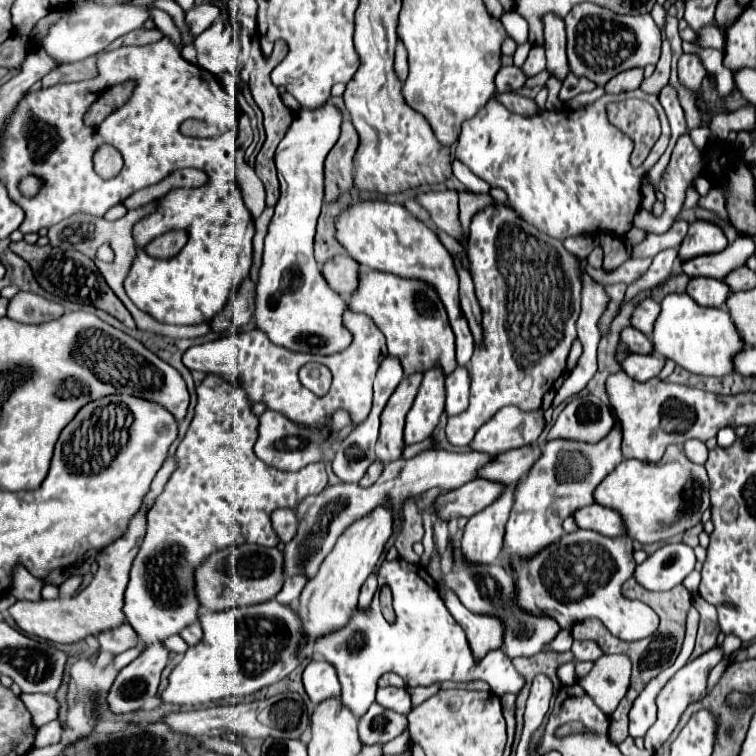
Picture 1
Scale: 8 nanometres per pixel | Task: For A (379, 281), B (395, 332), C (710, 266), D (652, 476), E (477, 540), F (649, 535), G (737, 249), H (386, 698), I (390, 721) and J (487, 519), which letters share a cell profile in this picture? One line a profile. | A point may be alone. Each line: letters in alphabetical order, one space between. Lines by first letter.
A B
C G
D F
E J
H
I

